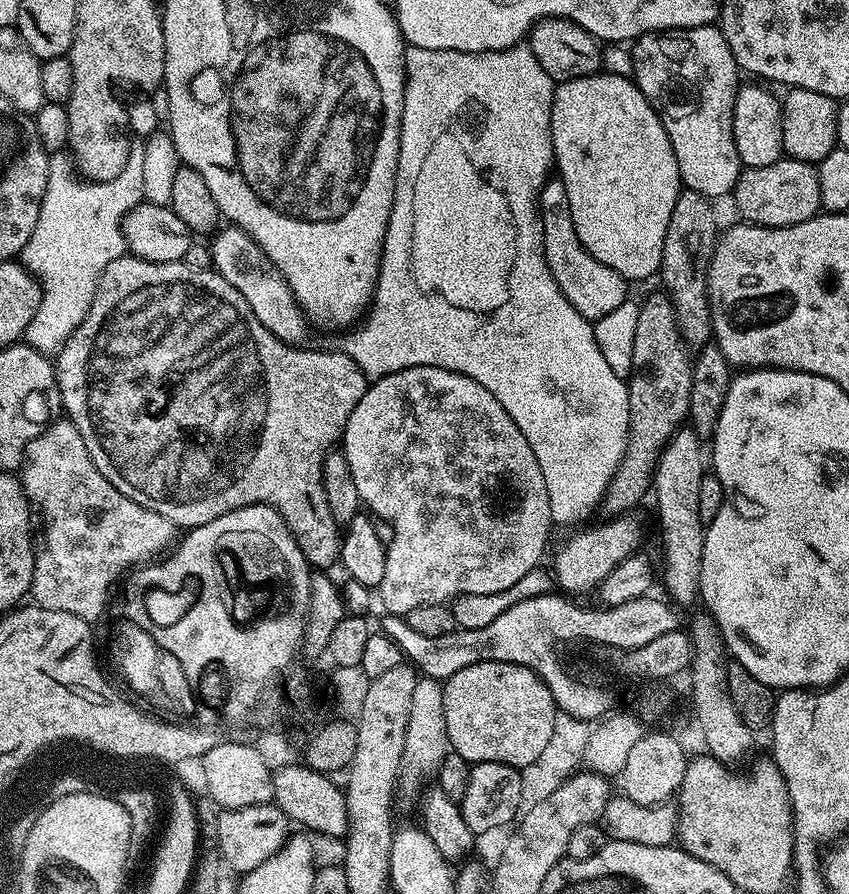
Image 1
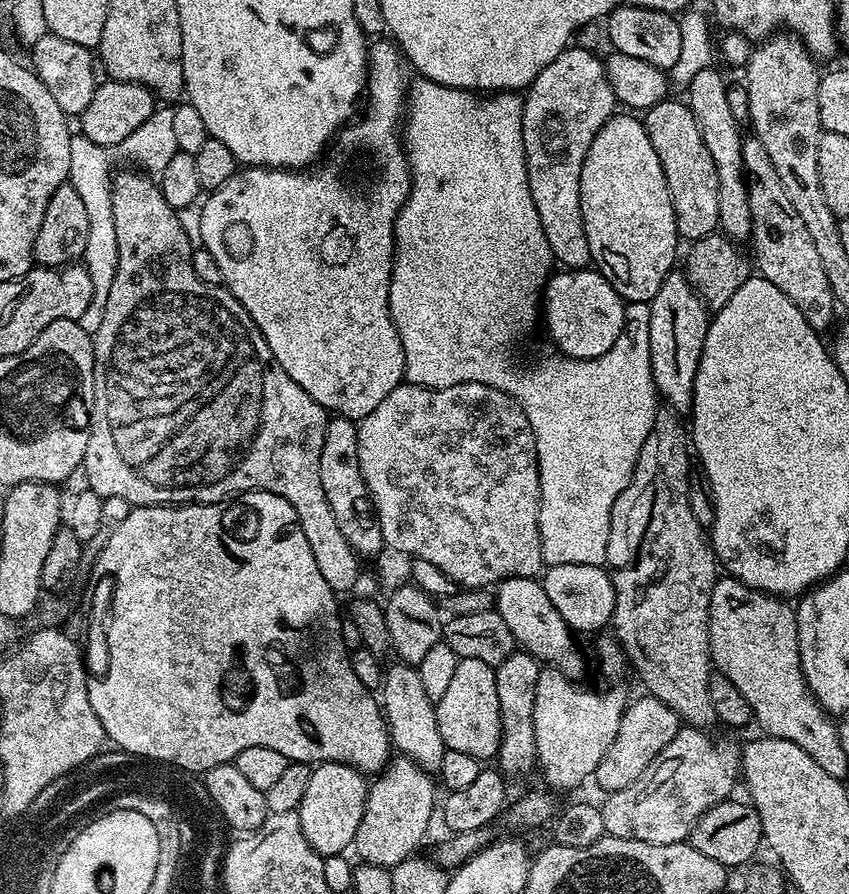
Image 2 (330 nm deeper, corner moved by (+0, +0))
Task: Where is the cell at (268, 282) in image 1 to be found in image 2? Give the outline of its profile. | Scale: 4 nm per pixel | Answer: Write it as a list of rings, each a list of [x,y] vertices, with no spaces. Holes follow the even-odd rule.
[[[377,39],[368,50],[368,83],[362,115],[353,119],[333,139],[319,166],[312,166],[307,170],[241,167],[223,186],[215,189],[209,195],[212,197],[208,201],[205,199],[200,208],[202,214],[200,244],[206,250],[210,250],[210,254],[214,254],[214,262],[222,266],[224,284],[232,296],[242,302],[250,318],[254,318],[274,358],[278,358],[278,366],[282,366],[282,370],[286,370],[286,374],[290,374],[290,378],[294,378],[294,382],[298,382],[298,386],[302,386],[302,390],[306,390],[310,398],[314,398],[314,402],[318,402],[323,408],[327,408],[329,413],[357,422],[368,416],[370,410],[374,410],[374,406],[378,406],[378,402],[382,402],[382,398],[386,398],[386,394],[390,394],[390,390],[394,390],[404,380],[404,351],[388,309],[388,295],[392,277],[392,259],[396,253],[396,215],[400,213],[401,206],[408,201],[412,189],[412,174],[408,171],[408,153],[401,143],[400,133],[402,121],[406,116],[406,101],[410,87],[408,72],[410,73],[410,65],[399,47],[391,39]]]

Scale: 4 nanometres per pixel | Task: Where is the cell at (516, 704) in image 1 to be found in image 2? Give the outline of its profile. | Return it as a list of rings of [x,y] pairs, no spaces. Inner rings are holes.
[[[466,658],[454,666],[452,681],[448,683],[446,694],[435,701],[438,730],[447,750],[459,750],[470,754],[482,762],[488,762],[497,755],[502,735],[502,717],[499,713],[496,669],[478,658]]]

